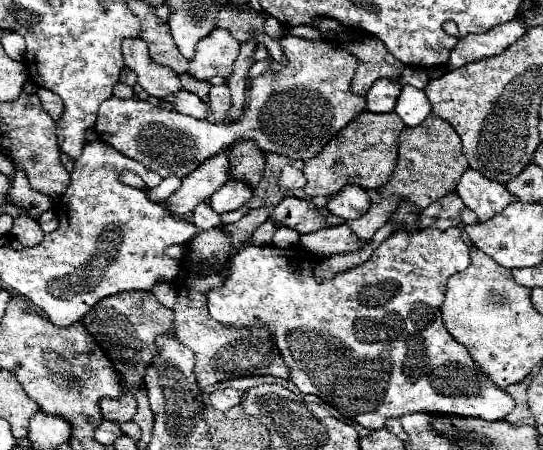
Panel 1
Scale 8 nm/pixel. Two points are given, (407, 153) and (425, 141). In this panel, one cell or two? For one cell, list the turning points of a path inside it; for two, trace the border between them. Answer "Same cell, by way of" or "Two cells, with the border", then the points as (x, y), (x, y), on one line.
Same cell, by way of (405, 148)

